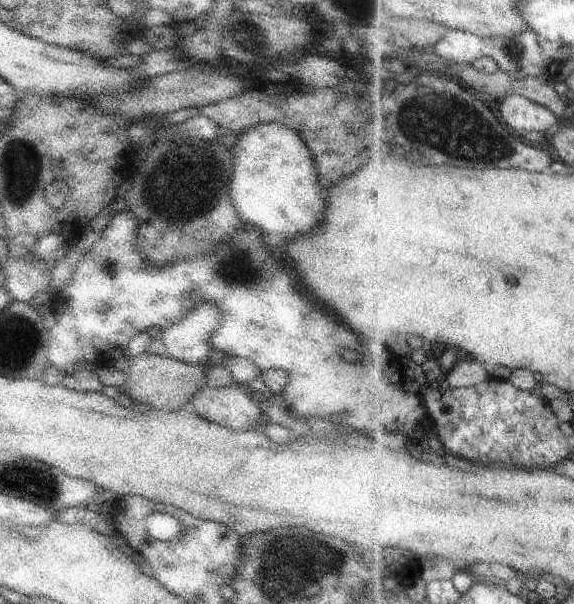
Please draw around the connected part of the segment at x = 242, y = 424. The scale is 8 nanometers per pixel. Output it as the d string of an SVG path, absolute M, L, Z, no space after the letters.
M238 383L219 388L211 388L209 385L204 384L194 393L188 403L200 417L234 431L260 428L265 420L259 405L250 397L249 388Z

